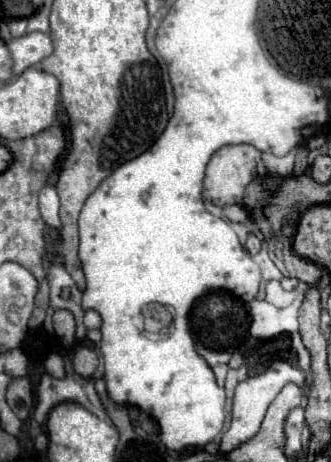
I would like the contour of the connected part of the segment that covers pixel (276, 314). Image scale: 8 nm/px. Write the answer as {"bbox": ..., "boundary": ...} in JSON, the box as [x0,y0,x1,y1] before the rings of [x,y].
{"bbox":[247,294,303,340],"boundary":[[[303,294],[287,306],[287,308],[277,308],[265,300],[253,300],[247,306],[247,312],[251,316],[251,326],[249,334],[256,340],[269,339],[278,334],[297,334],[299,324],[297,324],[297,310],[301,306]]]}

